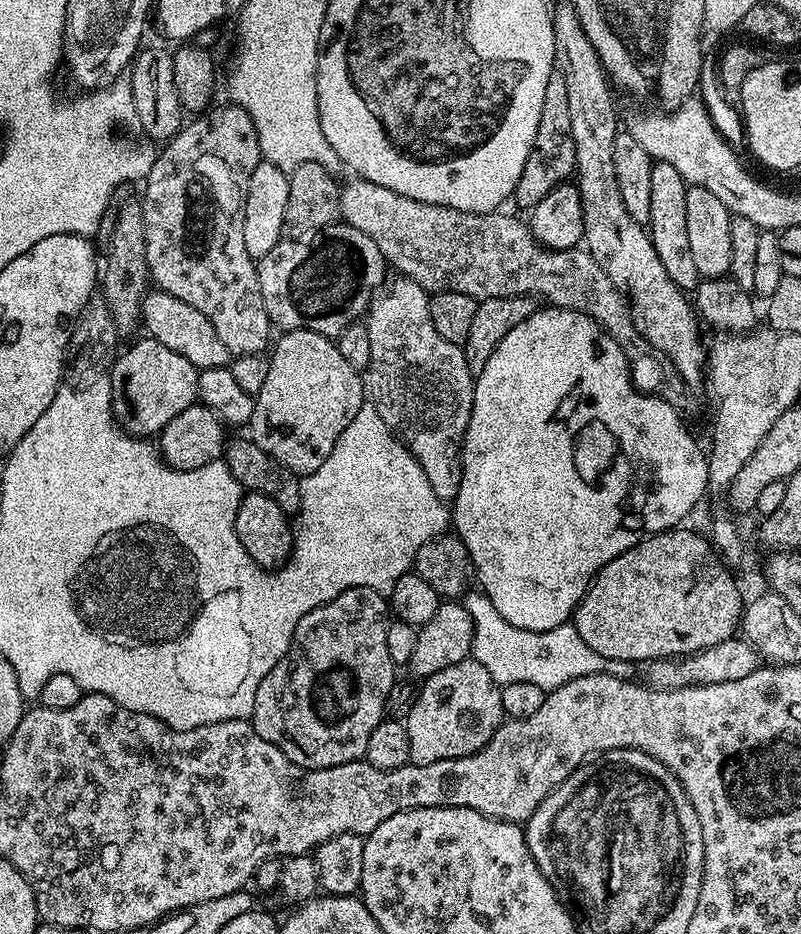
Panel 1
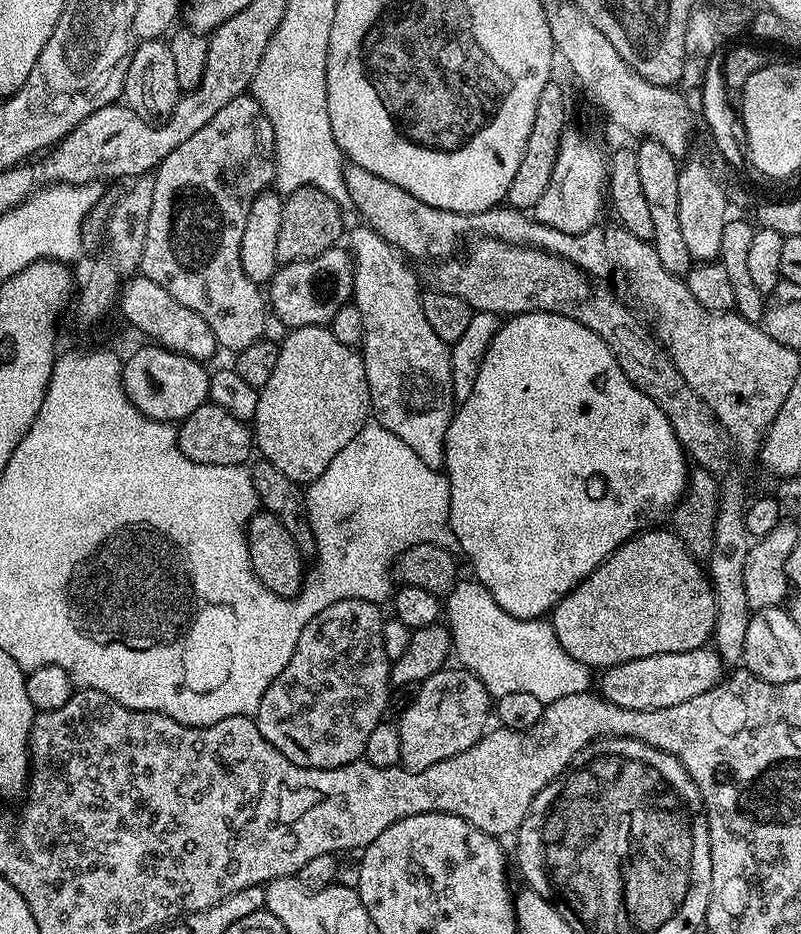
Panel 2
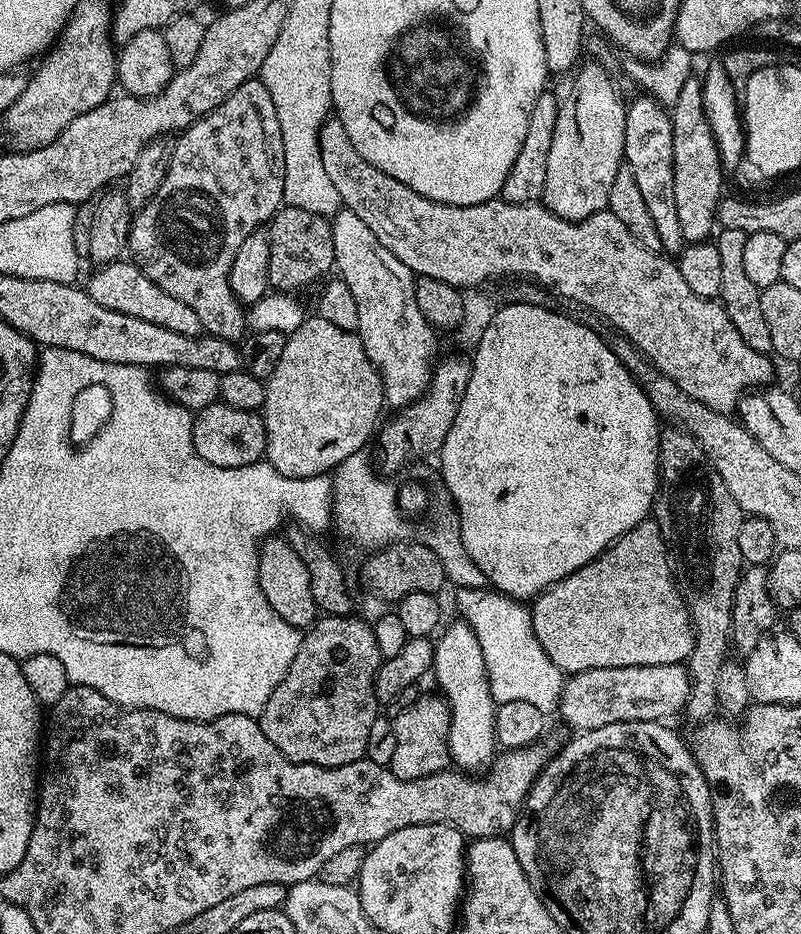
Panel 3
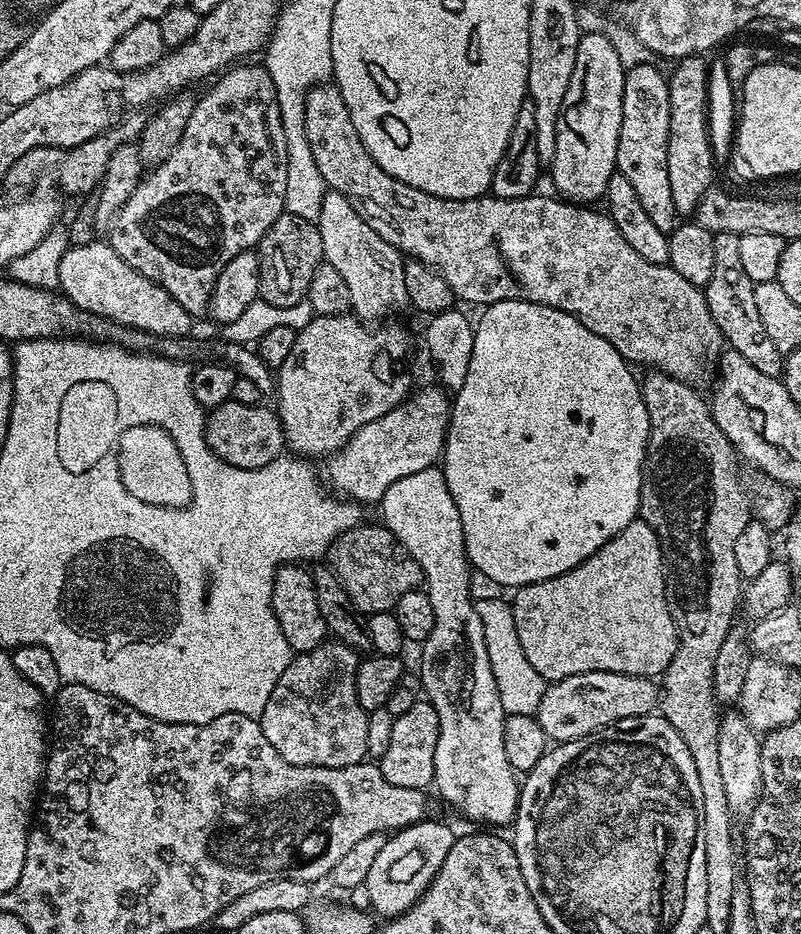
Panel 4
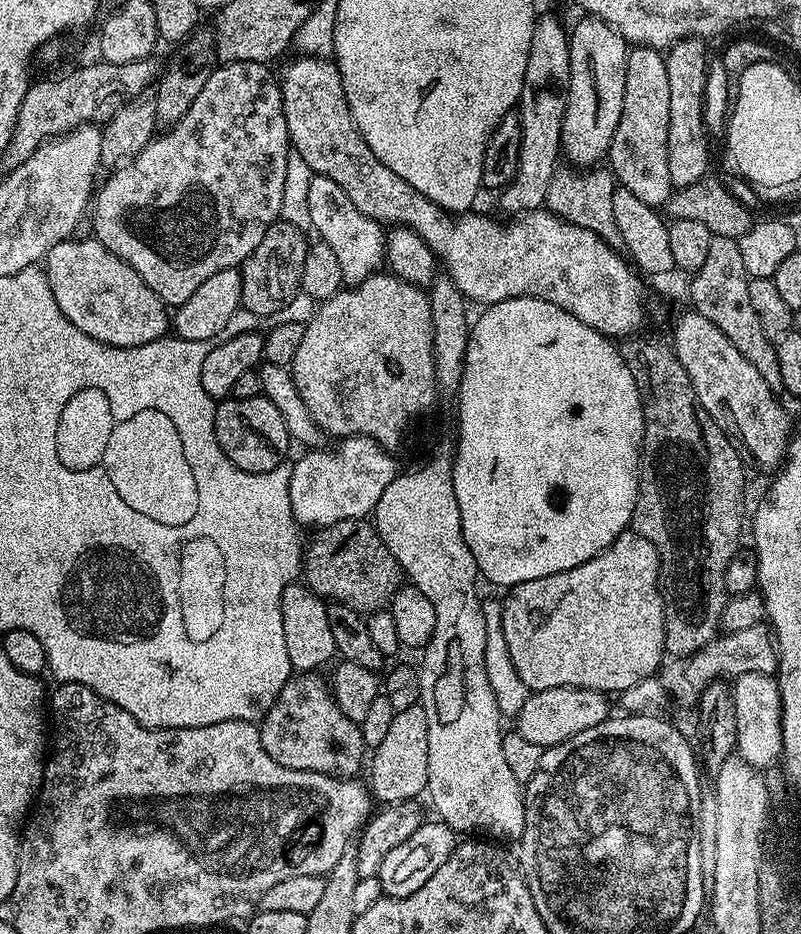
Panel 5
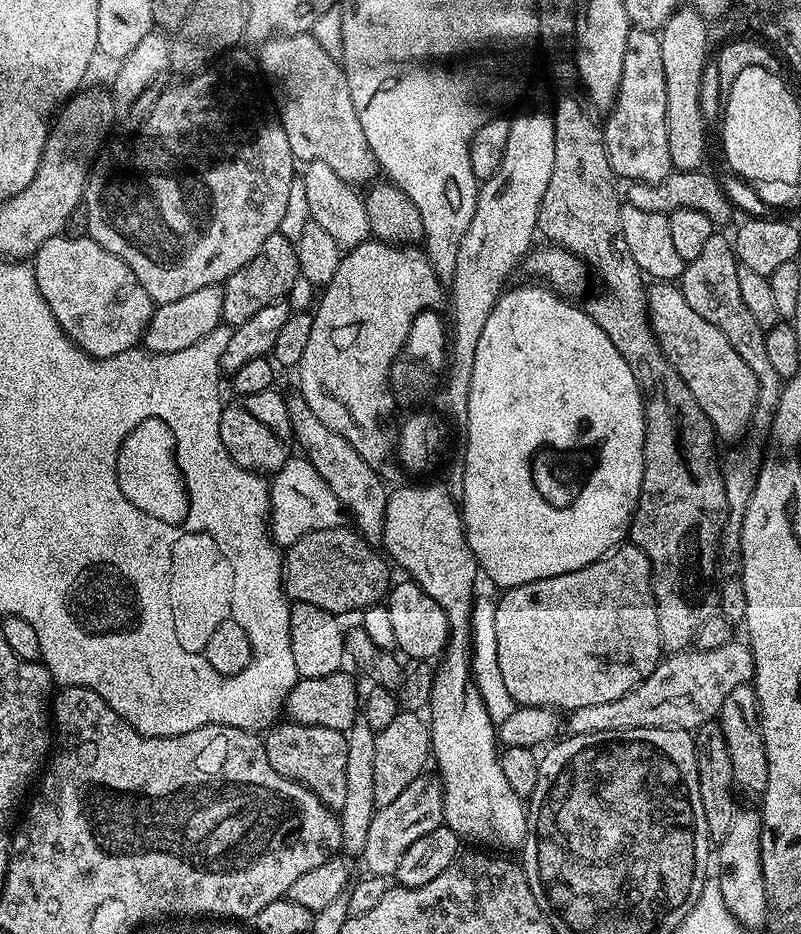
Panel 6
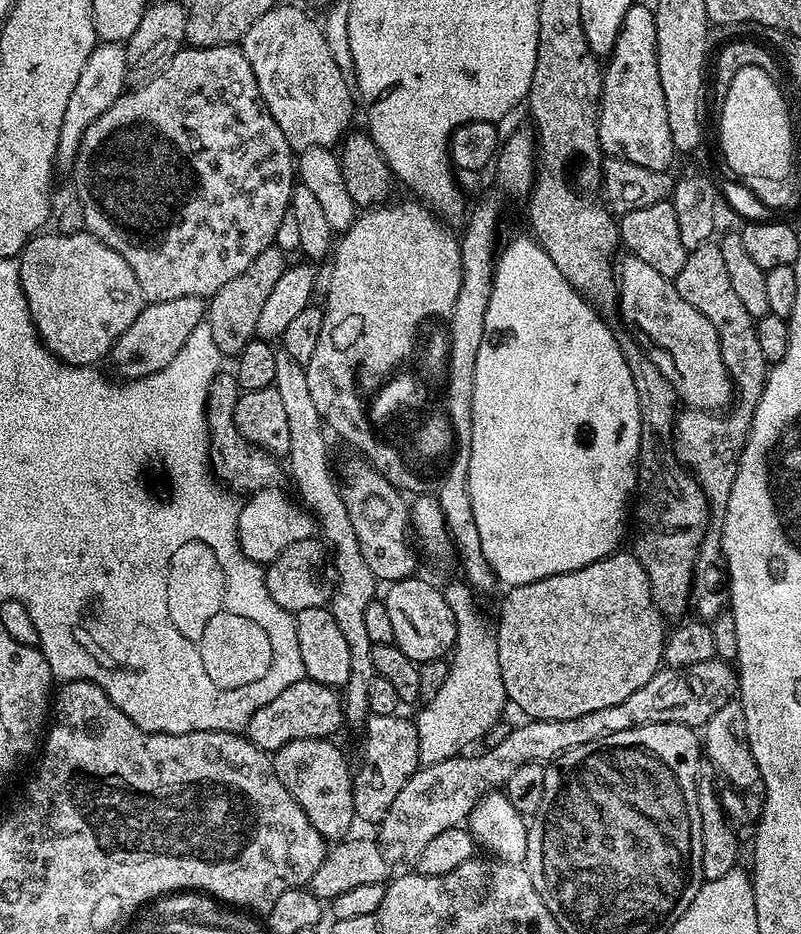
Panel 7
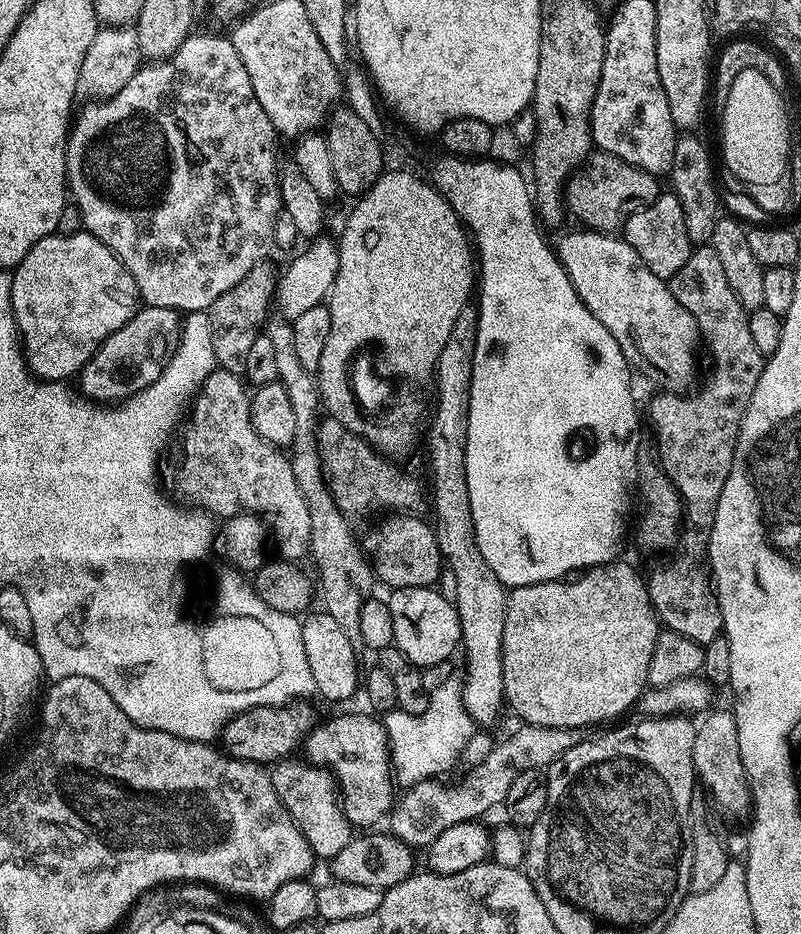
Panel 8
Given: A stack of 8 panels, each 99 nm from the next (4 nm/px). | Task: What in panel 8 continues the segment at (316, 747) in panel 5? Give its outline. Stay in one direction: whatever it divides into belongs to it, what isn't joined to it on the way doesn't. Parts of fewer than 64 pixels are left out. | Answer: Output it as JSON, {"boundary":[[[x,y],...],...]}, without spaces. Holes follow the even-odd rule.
{"boundary":[[[289,758],[281,760],[271,769],[272,785],[290,818],[299,826],[306,842],[310,846],[313,857],[331,861],[333,856],[352,840],[354,829],[352,823],[344,816],[340,803],[338,786],[327,771],[307,762]]]}

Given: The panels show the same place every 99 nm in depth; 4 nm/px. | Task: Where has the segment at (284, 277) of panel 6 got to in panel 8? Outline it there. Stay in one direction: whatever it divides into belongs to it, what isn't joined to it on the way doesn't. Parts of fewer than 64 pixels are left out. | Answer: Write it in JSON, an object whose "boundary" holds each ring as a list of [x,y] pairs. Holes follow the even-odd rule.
{"boundary":[[[271,259],[258,262],[254,270],[246,273],[246,278],[242,278],[242,282],[230,286],[230,290],[226,290],[226,294],[222,294],[222,298],[218,298],[212,303],[211,308],[207,309],[216,363],[238,377],[244,376],[250,345],[254,343],[254,338],[265,327],[270,316],[268,306],[273,305],[278,285],[278,268],[272,263]]]}

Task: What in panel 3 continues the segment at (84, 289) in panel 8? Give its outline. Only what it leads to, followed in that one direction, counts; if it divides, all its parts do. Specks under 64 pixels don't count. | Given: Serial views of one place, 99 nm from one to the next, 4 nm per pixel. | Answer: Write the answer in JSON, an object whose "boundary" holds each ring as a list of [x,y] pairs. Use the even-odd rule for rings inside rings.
{"boundary":[[[121,258],[112,264],[105,264],[95,271],[86,283],[86,290],[94,302],[102,302],[102,306],[118,310],[118,314],[130,314],[133,318],[143,318],[157,326],[166,326],[166,330],[174,330],[177,334],[198,336],[204,332],[202,322],[198,322],[198,314],[194,314],[186,302],[178,302],[178,298],[166,294],[166,290],[150,282],[150,278],[146,278],[146,274],[142,274],[142,270],[127,259]]]}

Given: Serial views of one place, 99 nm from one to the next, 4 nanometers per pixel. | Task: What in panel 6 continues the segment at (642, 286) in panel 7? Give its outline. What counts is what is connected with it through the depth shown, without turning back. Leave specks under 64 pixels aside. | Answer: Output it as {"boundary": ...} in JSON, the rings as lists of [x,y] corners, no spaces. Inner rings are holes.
{"boundary":[[[656,282],[648,288],[648,320],[652,323],[652,333],[655,334],[660,349],[666,354],[666,358],[674,366],[674,370],[678,370],[678,374],[686,382],[686,386],[690,386],[690,394],[694,394],[694,398],[698,402],[698,406],[702,406],[702,410],[706,414],[706,418],[710,418],[713,428],[716,429],[716,435],[721,441],[732,440],[728,442],[736,442],[747,433],[749,424],[752,423],[752,412],[756,409],[756,395],[758,394],[758,382],[754,370],[750,370],[750,366],[746,366],[746,362],[742,362],[742,358],[738,358],[738,350],[734,350],[734,346],[730,346],[730,342],[726,338],[726,334],[722,334],[722,330],[718,330],[718,326],[714,326],[714,322],[706,322],[706,318],[702,318],[702,314],[696,313],[686,302],[686,298],[680,292],[679,287],[672,282]]]}

